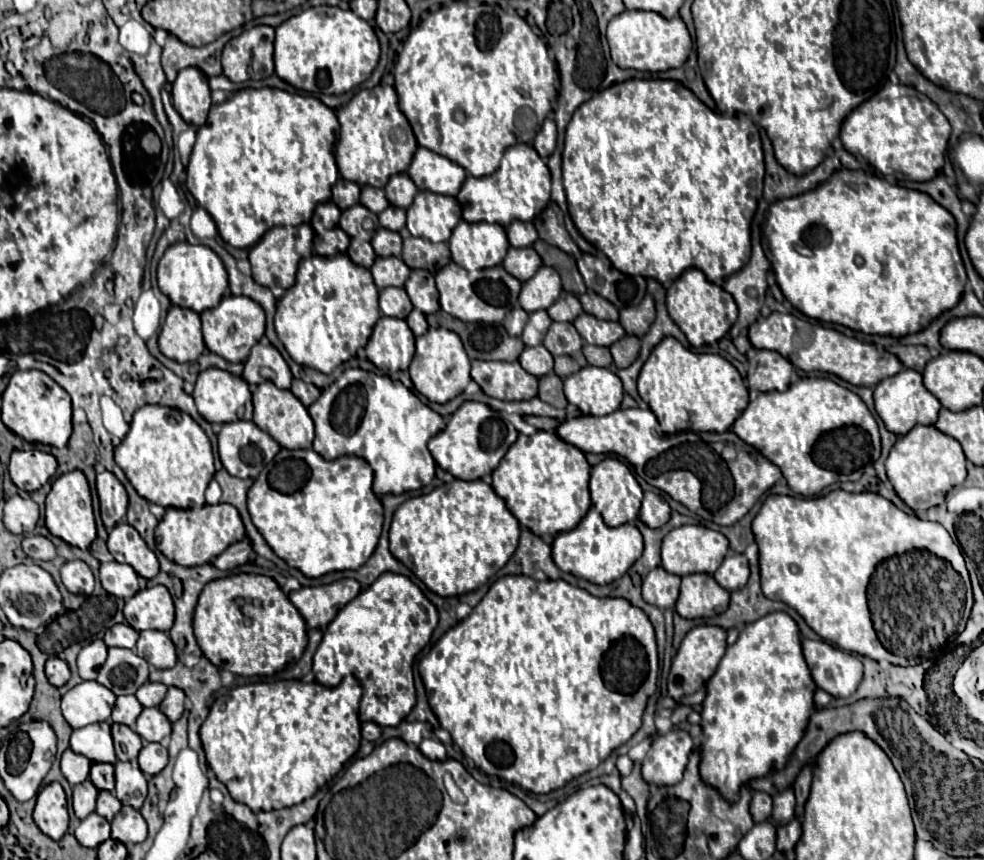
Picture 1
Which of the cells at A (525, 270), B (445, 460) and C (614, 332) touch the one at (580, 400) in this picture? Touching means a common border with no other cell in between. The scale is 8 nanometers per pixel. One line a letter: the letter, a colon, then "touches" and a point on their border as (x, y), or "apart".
A: apart
B: apart
C: apart

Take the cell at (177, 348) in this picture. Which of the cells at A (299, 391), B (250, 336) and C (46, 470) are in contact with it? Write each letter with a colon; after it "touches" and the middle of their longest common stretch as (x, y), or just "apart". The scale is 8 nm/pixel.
A: apart
B: touches (201, 333)
C: apart

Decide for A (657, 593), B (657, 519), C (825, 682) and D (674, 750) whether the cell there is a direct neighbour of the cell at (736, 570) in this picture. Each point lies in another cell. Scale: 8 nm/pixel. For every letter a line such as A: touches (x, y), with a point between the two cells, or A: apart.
A: apart
B: apart
C: apart
D: apart

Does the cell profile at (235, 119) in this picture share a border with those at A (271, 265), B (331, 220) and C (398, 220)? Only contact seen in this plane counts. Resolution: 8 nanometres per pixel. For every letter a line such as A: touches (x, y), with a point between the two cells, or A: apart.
A: touches (280, 226)
B: touches (319, 203)
C: apart

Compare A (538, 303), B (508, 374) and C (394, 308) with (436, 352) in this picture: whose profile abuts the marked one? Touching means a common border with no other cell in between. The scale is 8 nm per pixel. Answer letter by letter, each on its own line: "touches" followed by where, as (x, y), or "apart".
A: apart
B: touches (469, 372)
C: apart

